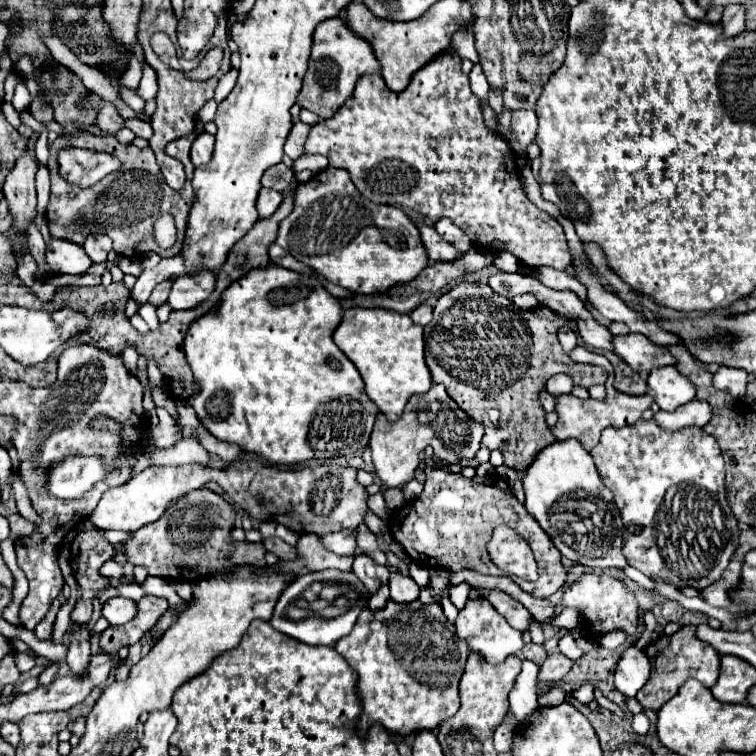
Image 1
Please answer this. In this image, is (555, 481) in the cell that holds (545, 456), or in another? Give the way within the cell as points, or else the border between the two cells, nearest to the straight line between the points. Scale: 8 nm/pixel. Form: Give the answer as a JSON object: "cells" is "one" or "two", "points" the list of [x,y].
{"cells":"one","points":[[545,469]]}

